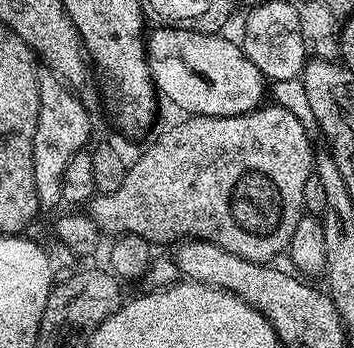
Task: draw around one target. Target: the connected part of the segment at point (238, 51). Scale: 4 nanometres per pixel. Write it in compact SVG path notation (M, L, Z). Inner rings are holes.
M157 27L157 29L148 34L147 52L149 55L149 73L153 77L153 83L158 94L161 93L173 105L178 105L182 109L182 114L196 115L198 117L235 117L244 113L252 113L255 109L262 108L265 97L265 85L267 86L267 78L261 74L259 67L255 67L255 63L251 63L251 59L247 59L244 49L236 40L228 41L225 35L221 33L197 33L194 29L179 29L176 27Z

